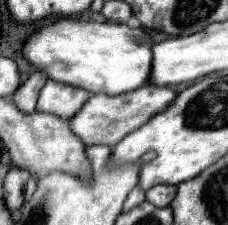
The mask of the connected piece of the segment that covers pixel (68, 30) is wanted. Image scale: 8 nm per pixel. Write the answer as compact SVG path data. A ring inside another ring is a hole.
M60 18L54 24L44 26L42 30L32 32L22 44L22 56L46 74L48 80L58 80L62 84L74 84L76 88L86 88L92 94L124 94L146 84L146 76L150 74L152 64L152 40L142 28L130 28L128 24L112 24L112 22L84 22L74 18Z

